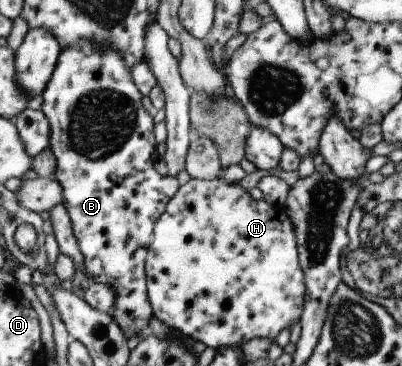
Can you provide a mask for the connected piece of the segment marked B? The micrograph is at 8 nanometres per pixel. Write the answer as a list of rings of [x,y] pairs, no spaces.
[[[81,40],[81,42],[77,42],[77,46],[66,48],[61,53],[60,60],[56,66],[56,72],[53,73],[52,81],[49,82],[48,89],[42,94],[41,101],[38,104],[51,123],[50,143],[57,157],[57,170],[54,177],[63,186],[63,196],[65,196],[63,203],[69,211],[75,236],[77,237],[81,252],[85,257],[86,273],[97,284],[113,286],[113,290],[117,294],[117,300],[111,313],[113,318],[117,320],[117,324],[121,326],[123,334],[127,336],[127,340],[137,337],[143,338],[148,333],[151,320],[155,318],[152,302],[148,296],[148,271],[146,270],[146,265],[148,264],[149,249],[152,246],[152,237],[154,236],[156,224],[160,221],[165,209],[168,208],[169,202],[176,196],[181,185],[178,177],[169,176],[168,174],[161,176],[155,170],[155,161],[158,157],[158,143],[155,140],[155,122],[153,122],[153,116],[143,106],[143,95],[139,92],[137,84],[133,82],[131,68],[125,62],[123,54],[117,48],[103,48],[103,50],[99,50],[99,46],[95,42],[91,42],[91,40]]]

